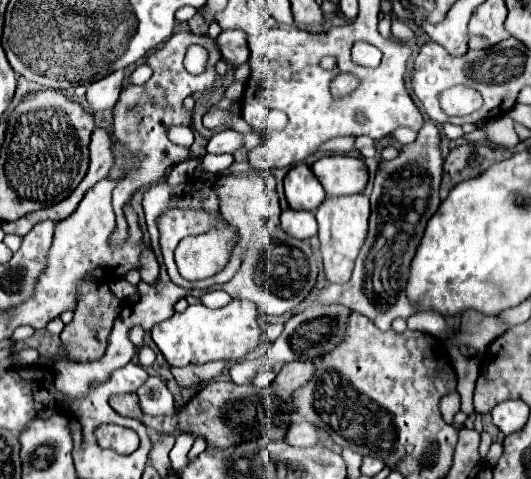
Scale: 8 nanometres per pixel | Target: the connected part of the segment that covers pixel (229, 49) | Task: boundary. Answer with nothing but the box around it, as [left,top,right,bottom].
[217,30,249,66]

